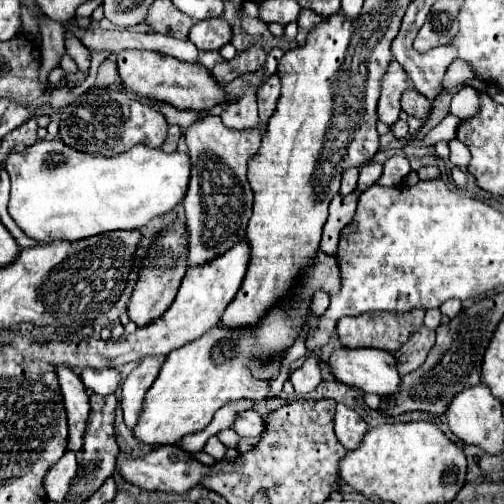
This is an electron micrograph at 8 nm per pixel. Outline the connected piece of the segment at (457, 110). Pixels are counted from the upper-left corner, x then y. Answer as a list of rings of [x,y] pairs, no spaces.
[[[462,87],[460,93],[456,93],[452,97],[450,113],[460,119],[468,119],[468,117],[476,115],[478,109],[480,109],[480,93],[474,87]]]

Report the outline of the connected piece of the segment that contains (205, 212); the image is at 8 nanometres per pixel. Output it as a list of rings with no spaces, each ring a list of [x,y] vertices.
[[[272,75],[258,89],[260,125],[254,131],[228,129],[220,121],[220,117],[214,117],[214,115],[204,115],[196,123],[184,129],[184,137],[186,137],[190,161],[192,161],[190,183],[184,197],[188,239],[190,239],[188,267],[212,261],[214,257],[222,255],[226,249],[232,249],[236,243],[240,243],[240,237],[244,237],[246,221],[248,221],[246,217],[250,213],[246,167],[248,167],[248,159],[254,157],[256,149],[260,149],[266,123],[276,109],[278,97],[280,97],[280,79],[278,75]]]

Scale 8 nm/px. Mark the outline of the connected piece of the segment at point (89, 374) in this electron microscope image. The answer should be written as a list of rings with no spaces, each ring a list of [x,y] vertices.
[[[84,369],[80,377],[84,385],[98,395],[110,395],[122,383],[122,377],[116,369]]]

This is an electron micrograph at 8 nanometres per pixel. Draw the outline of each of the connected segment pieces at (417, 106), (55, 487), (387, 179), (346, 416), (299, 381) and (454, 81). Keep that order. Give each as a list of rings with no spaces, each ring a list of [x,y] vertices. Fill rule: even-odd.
[[[408,89],[408,91],[404,91],[404,97],[402,97],[402,109],[408,115],[412,115],[412,117],[416,117],[416,119],[422,121],[422,119],[426,119],[430,115],[432,103],[422,93]]]
[[[66,451],[64,457],[56,465],[52,465],[52,469],[44,477],[47,499],[62,503],[66,493],[68,493],[68,489],[70,489],[70,483],[74,479],[76,471],[78,471],[76,455],[72,451]]]
[[[398,155],[398,157],[392,157],[384,163],[384,173],[382,177],[378,179],[377,184],[386,185],[386,187],[394,187],[394,185],[400,185],[402,179],[410,173],[410,163],[406,157]]]
[[[338,403],[338,409],[336,409],[336,437],[338,441],[346,447],[346,451],[354,451],[360,447],[366,431],[368,431],[368,425],[360,419],[360,415],[352,409],[348,409],[346,405]]]
[[[310,353],[306,363],[298,371],[294,371],[290,375],[290,381],[292,381],[294,391],[298,395],[310,393],[310,391],[314,391],[318,387],[318,383],[320,383],[320,367],[318,367],[318,359],[316,359],[314,353]]]
[[[456,59],[456,61],[448,67],[448,73],[446,73],[446,77],[444,77],[444,89],[446,89],[446,91],[456,89],[456,87],[460,87],[466,79],[470,79],[472,75],[474,75],[472,67],[470,67],[466,61]]]

